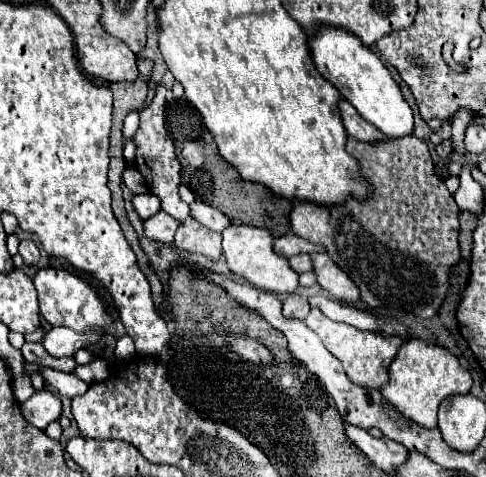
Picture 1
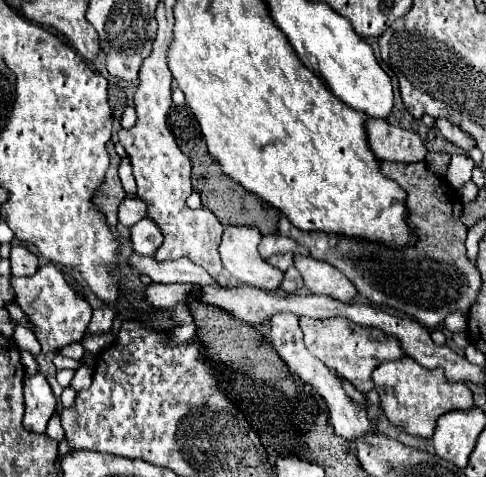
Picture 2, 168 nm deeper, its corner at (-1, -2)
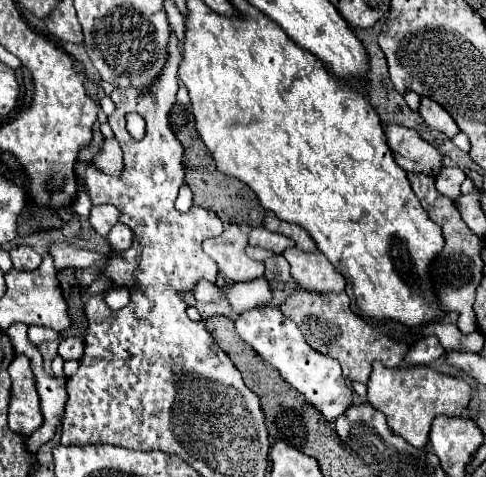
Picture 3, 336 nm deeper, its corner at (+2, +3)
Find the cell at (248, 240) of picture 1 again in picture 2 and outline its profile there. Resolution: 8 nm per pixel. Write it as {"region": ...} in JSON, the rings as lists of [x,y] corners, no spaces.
{"region":[[[226,226],[218,252],[224,268],[238,282],[274,292],[280,288],[284,274],[278,268],[266,264],[258,254],[260,238],[262,234],[258,228]]]}

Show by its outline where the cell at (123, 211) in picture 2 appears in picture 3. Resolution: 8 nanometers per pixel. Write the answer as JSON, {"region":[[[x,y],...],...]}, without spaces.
{"region":[[[97,205],[91,209],[91,225],[97,233],[107,235],[111,231],[111,227],[119,221],[121,211],[115,205]]]}

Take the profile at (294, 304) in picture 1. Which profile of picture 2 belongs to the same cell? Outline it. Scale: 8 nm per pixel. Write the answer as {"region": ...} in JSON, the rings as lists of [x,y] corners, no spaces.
{"region":[[[280,312],[280,314],[274,314],[272,318],[268,318],[270,322],[270,328],[264,330],[262,334],[262,340],[268,342],[278,354],[280,358],[284,360],[284,364],[288,366],[288,372],[300,380],[304,380],[306,384],[310,384],[326,402],[328,410],[330,410],[330,422],[334,426],[334,432],[346,440],[356,440],[362,436],[362,432],[368,432],[370,430],[370,422],[368,422],[368,416],[366,416],[366,410],[352,402],[352,398],[348,396],[348,392],[344,392],[340,380],[336,374],[332,374],[332,370],[320,362],[316,356],[312,356],[308,352],[308,348],[304,346],[304,340],[302,340],[302,330],[300,330],[300,324],[298,324],[298,316],[290,314],[290,312]]]}

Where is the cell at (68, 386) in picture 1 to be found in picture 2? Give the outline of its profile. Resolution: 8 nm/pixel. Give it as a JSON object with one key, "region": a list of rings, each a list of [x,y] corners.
{"region":[[[80,366],[80,368],[76,370],[76,374],[74,374],[70,386],[72,386],[76,392],[80,392],[80,390],[90,388],[90,384],[92,384],[92,368],[88,368],[88,366]]]}

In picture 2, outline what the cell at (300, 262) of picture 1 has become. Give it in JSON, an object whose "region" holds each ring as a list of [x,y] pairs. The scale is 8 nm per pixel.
{"region":[[[276,254],[276,256],[268,256],[268,258],[264,258],[268,264],[272,264],[274,268],[278,268],[278,270],[282,270],[282,272],[286,272],[294,262],[292,262],[292,254]]]}

